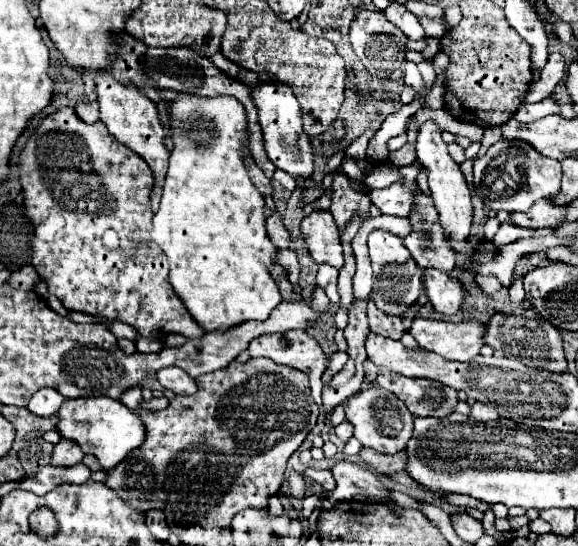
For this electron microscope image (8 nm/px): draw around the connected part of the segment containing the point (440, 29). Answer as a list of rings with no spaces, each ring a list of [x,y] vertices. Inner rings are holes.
[[[419,18],[419,24],[423,26],[427,36],[435,36],[441,38],[441,34],[445,34],[445,26],[441,26],[441,22],[435,22],[431,18]]]

